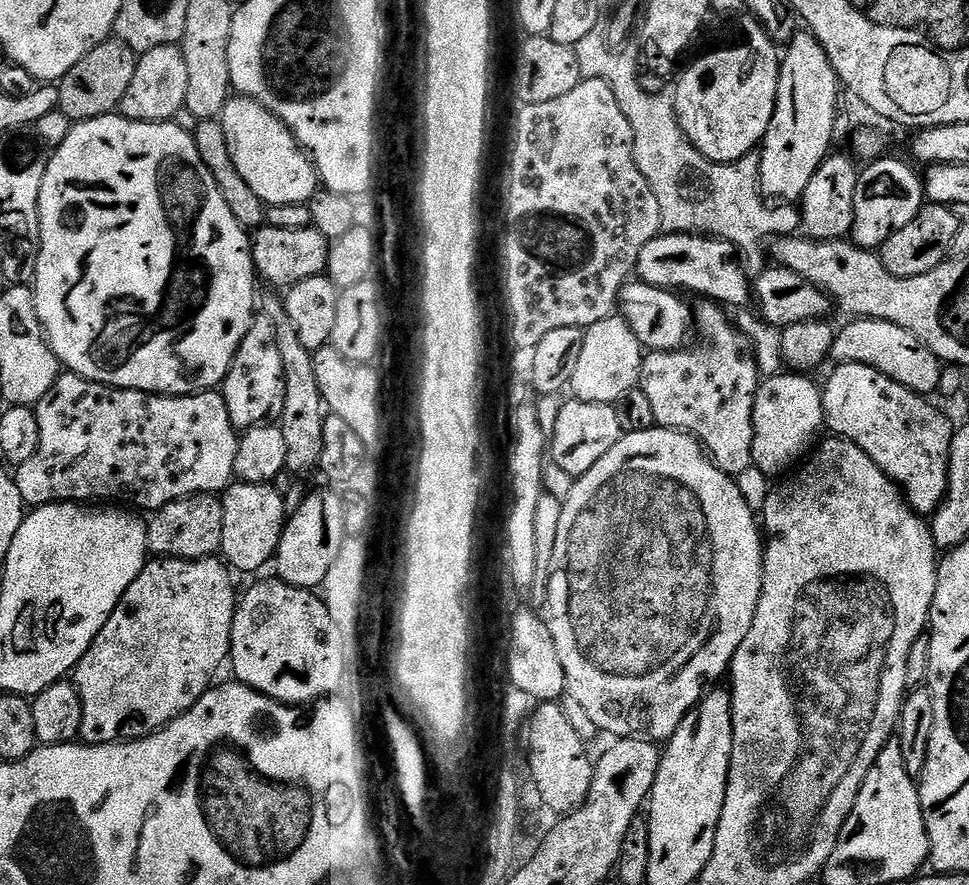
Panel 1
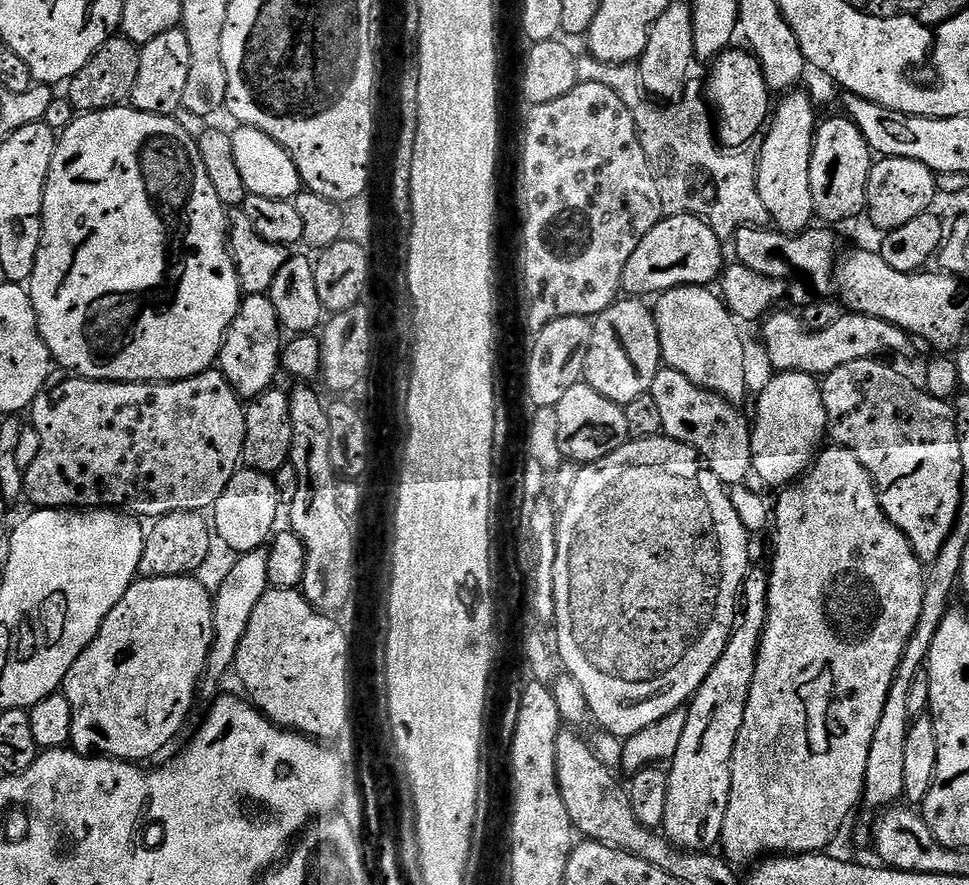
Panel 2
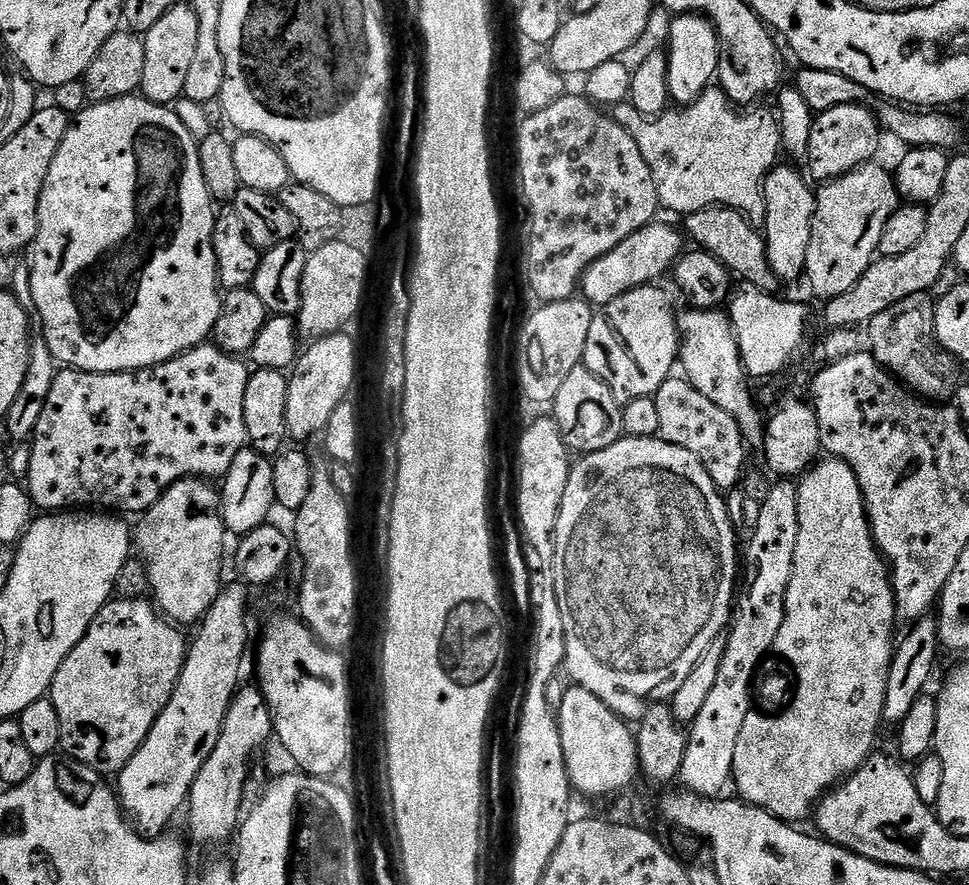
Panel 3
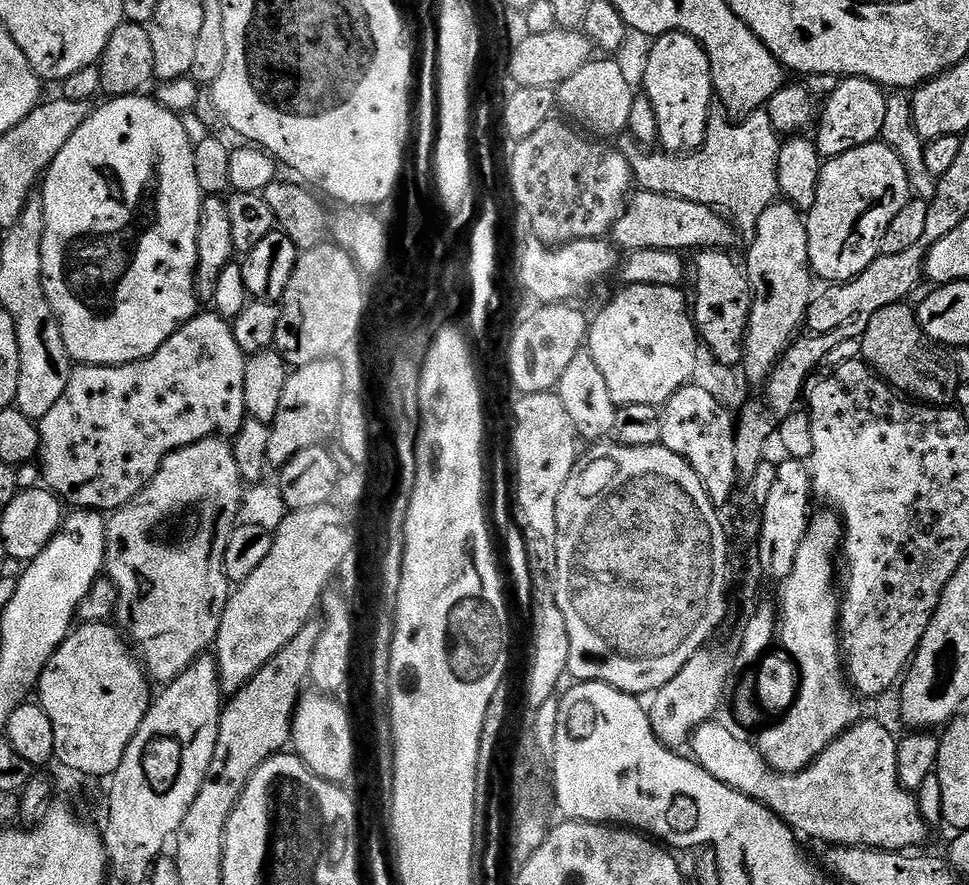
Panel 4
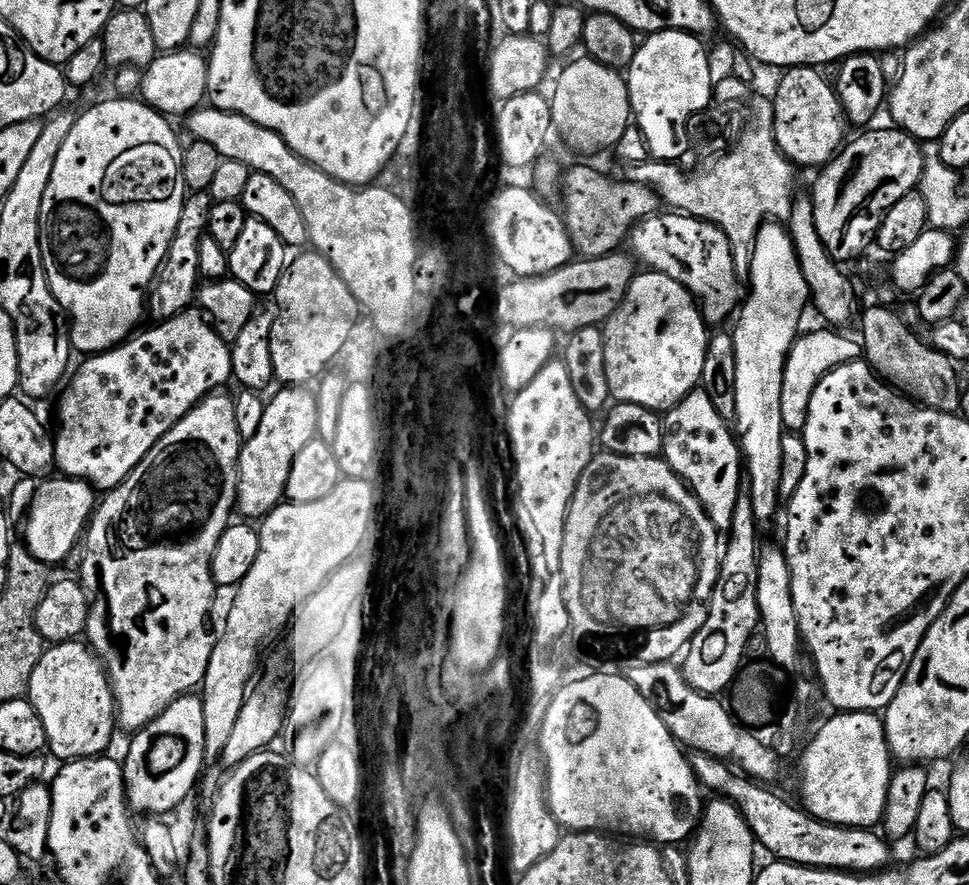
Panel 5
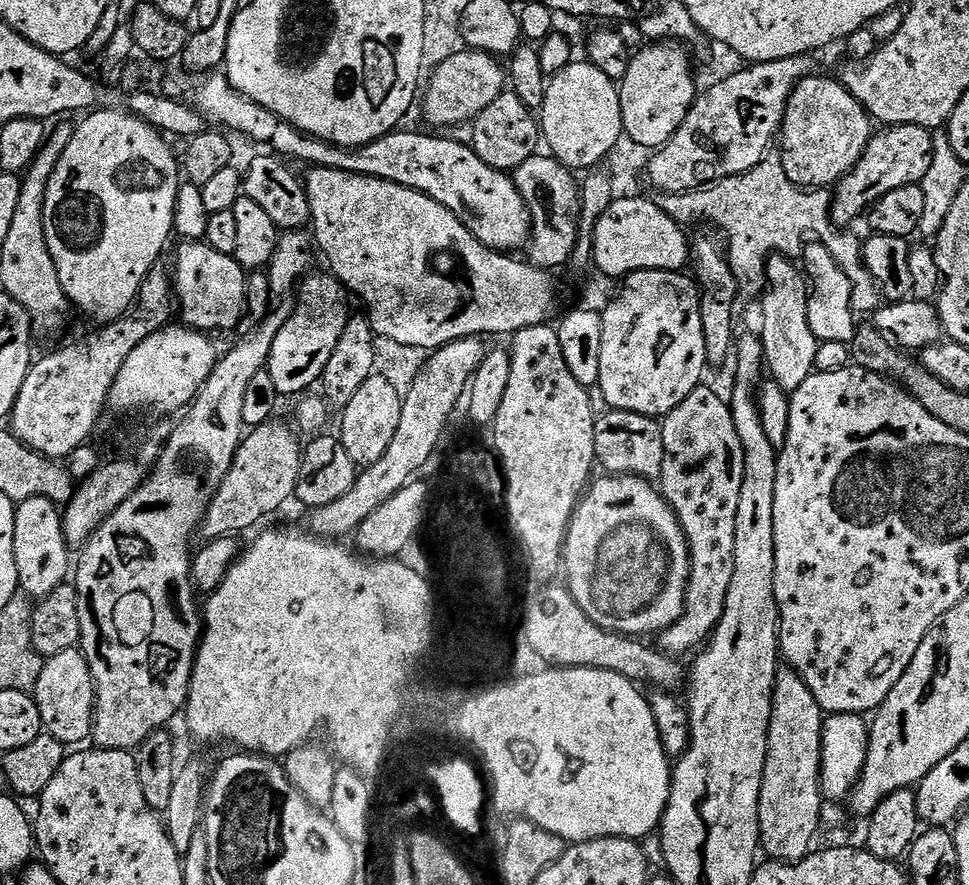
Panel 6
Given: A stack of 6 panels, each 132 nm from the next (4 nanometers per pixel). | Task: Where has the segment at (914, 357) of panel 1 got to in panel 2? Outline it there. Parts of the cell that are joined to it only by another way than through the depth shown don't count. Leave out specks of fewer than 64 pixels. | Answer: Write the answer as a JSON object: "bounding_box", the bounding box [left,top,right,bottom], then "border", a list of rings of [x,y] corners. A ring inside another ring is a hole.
{"bounding_box":[763,310,909,378],"border":[[[776,310],[763,321],[764,324],[764,352],[773,364],[776,372],[805,372],[817,378],[823,378],[838,370],[838,366],[846,366],[846,362],[858,362],[879,357],[880,352],[904,352],[908,348],[909,333],[902,331],[898,326],[886,322],[882,318],[863,316],[857,312],[843,314],[833,325],[826,326],[820,331],[812,331],[804,324],[795,312],[780,312]]]}

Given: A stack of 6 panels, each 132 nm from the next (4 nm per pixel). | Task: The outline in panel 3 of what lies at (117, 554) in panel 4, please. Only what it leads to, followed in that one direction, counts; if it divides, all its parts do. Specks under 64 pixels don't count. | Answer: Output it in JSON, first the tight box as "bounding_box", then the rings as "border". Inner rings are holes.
{"bounding_box":[134,478,226,626],"border":[[[199,478],[172,484],[164,491],[162,498],[158,498],[158,502],[154,502],[154,506],[139,517],[140,525],[134,528],[134,552],[148,573],[151,599],[169,621],[180,626],[195,625],[203,620],[222,587],[220,571],[224,568],[226,529],[224,517],[220,515],[221,493],[212,488],[215,487],[209,481]]]}

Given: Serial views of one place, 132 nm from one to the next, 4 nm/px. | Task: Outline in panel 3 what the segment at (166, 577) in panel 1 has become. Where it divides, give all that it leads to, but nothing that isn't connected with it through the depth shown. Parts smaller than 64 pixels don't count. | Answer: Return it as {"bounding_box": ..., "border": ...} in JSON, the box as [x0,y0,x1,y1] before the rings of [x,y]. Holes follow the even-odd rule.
{"bounding_box":[50,598,190,774],"border":[[[113,598],[108,601],[86,630],[82,642],[66,654],[66,662],[62,662],[58,674],[54,674],[50,699],[58,712],[60,748],[65,757],[101,774],[118,774],[126,762],[134,758],[138,746],[146,742],[146,734],[150,734],[154,722],[158,722],[158,714],[166,710],[166,702],[170,702],[170,694],[174,694],[174,686],[182,674],[190,640],[179,631],[183,632],[175,623],[165,619],[155,603],[147,599]]]}

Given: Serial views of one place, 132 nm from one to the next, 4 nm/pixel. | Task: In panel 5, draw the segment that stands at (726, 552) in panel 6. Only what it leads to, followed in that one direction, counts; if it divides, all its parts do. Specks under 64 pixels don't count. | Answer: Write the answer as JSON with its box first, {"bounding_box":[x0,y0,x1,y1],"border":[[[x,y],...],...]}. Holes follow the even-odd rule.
{"bounding_box":[662,390,742,530],"border":[[[697,390],[667,409],[662,423],[663,459],[692,489],[716,529],[728,530],[734,519],[742,479],[742,453],[729,421],[724,420],[718,410],[714,410],[714,402],[710,402],[703,390]]]}

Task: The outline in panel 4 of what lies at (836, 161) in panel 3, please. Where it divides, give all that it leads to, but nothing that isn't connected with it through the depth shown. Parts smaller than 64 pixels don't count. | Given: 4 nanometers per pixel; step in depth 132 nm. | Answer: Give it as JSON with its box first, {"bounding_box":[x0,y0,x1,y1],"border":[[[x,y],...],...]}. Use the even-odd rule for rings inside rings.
{"bounding_box":[814,76,888,159],"border":[[[865,76],[845,77],[837,84],[839,85],[827,100],[823,112],[821,109],[818,132],[814,134],[816,148],[825,159],[877,141],[881,137],[886,117],[888,96],[883,85]]]}

